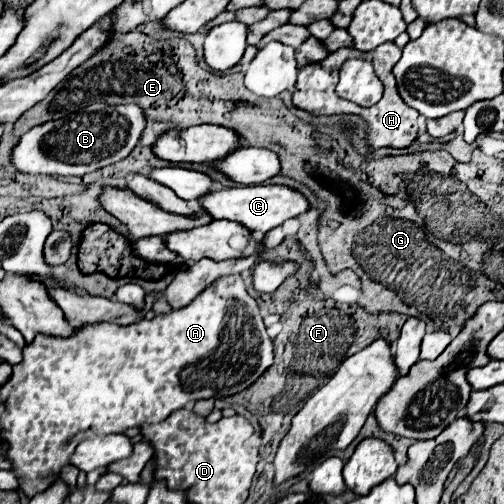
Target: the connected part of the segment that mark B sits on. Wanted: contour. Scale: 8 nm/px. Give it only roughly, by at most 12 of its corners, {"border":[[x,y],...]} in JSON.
{"border":[[94,102],[34,126],[20,174],[84,176],[126,158],[144,114]]}

